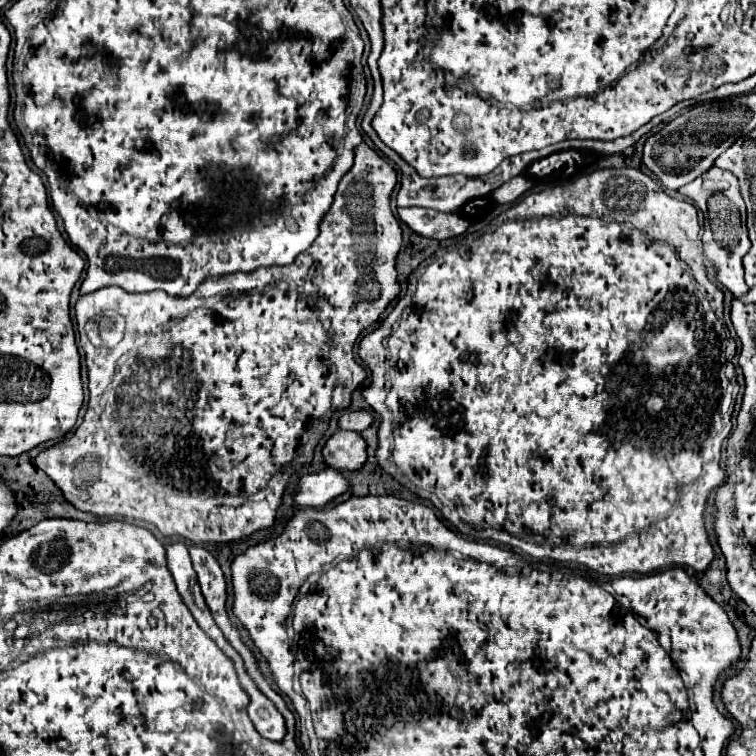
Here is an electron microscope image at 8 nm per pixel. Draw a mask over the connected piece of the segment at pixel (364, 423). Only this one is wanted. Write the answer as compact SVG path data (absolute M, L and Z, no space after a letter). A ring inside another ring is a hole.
M347 411L339 417L339 429L361 433L373 423L373 415L367 411Z

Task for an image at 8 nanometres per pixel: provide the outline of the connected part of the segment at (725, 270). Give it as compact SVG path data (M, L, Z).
M711 167L707 169L701 177L697 177L695 181L683 185L679 189L681 195L689 197L705 215L705 233L703 233L703 245L707 249L703 249L705 259L709 259L715 267L715 275L717 281L721 285L725 285L735 297L743 297L749 287L743 279L743 255L749 251L751 241L747 237L747 213L745 213L745 201L739 193L739 183L737 177L731 171L719 169L719 167Z

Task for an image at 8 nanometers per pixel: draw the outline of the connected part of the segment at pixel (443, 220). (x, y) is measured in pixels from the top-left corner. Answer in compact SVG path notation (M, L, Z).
M421 207L398 208L398 216L415 233L419 233L423 237L439 239L439 241L461 235L471 225L467 219L463 219L455 213L441 213L435 209Z

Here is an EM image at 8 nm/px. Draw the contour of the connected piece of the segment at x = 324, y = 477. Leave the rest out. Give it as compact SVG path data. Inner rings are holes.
M325 467L315 473L307 473L299 479L293 501L303 507L323 507L333 497L347 491L347 481L337 469Z

